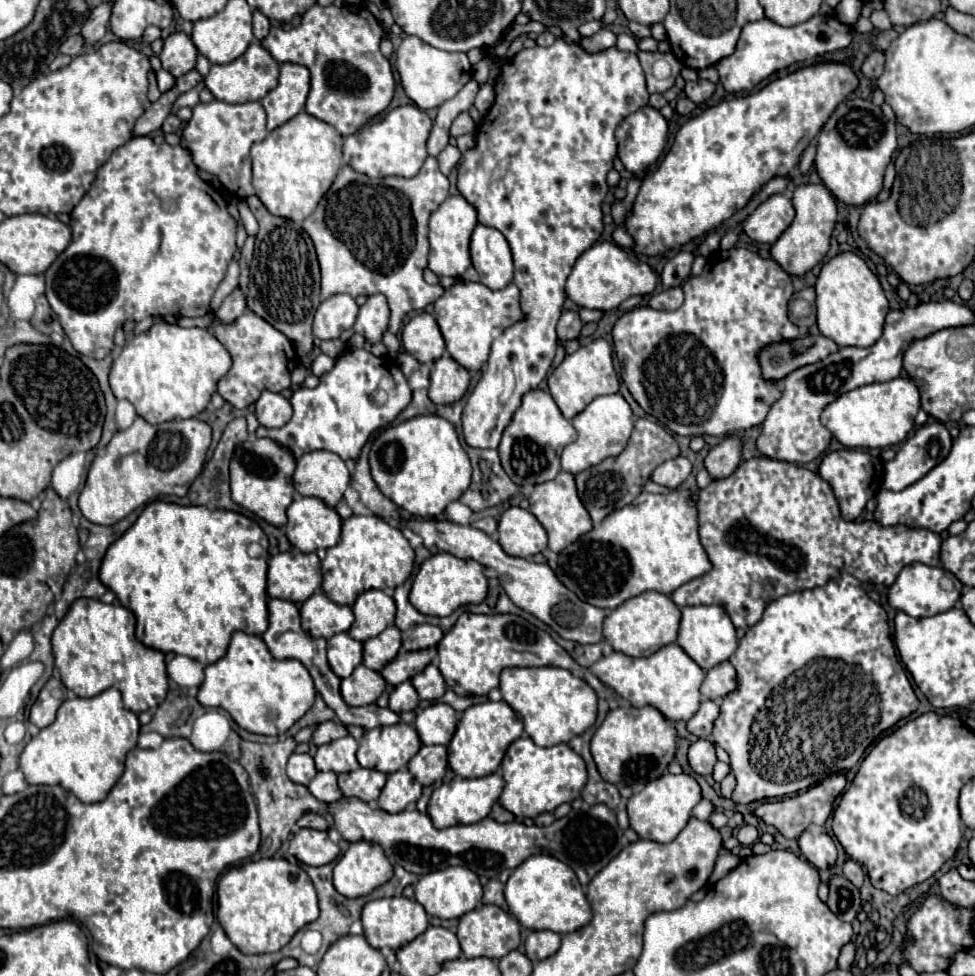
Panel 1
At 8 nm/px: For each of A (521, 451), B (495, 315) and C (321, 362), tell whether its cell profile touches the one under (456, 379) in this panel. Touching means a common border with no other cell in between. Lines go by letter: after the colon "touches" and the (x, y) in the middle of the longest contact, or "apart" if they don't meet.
A: apart
B: touches (458, 362)
C: apart

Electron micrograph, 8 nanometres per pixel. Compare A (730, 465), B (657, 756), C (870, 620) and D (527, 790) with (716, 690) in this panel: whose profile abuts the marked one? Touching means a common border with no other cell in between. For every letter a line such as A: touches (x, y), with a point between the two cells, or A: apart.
A: apart
B: apart
C: touches (736, 680)
D: apart

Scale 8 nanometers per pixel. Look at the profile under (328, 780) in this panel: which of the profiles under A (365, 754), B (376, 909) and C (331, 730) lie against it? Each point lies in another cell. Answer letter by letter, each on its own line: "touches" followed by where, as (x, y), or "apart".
A: apart
B: apart
C: apart

